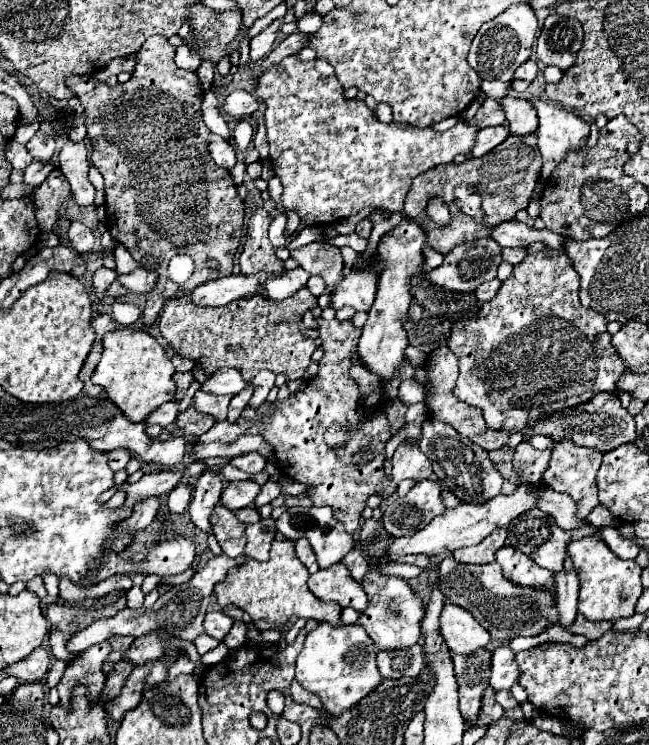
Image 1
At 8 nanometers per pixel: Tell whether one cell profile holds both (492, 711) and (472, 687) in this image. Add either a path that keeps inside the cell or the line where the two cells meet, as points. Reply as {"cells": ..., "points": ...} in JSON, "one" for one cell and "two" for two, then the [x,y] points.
{"cells":"two","points":[[474,726],[480,710],[483,692],[485,691],[485,688],[488,688],[490,685]]}

